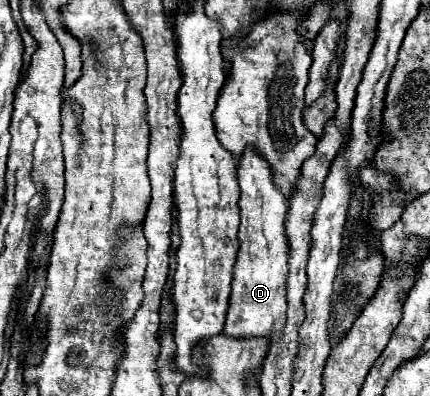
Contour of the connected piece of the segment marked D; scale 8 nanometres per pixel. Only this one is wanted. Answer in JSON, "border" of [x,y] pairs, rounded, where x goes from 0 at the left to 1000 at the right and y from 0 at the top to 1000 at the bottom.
{"border":[[[574,371],[560,386],[551,417],[551,452],[560,472],[556,639],[519,841],[528,851],[653,846],[667,811],[663,785],[672,699],[672,609],[663,588],[663,558],[672,533],[672,503],[640,467],[630,417],[588,371]]]}

